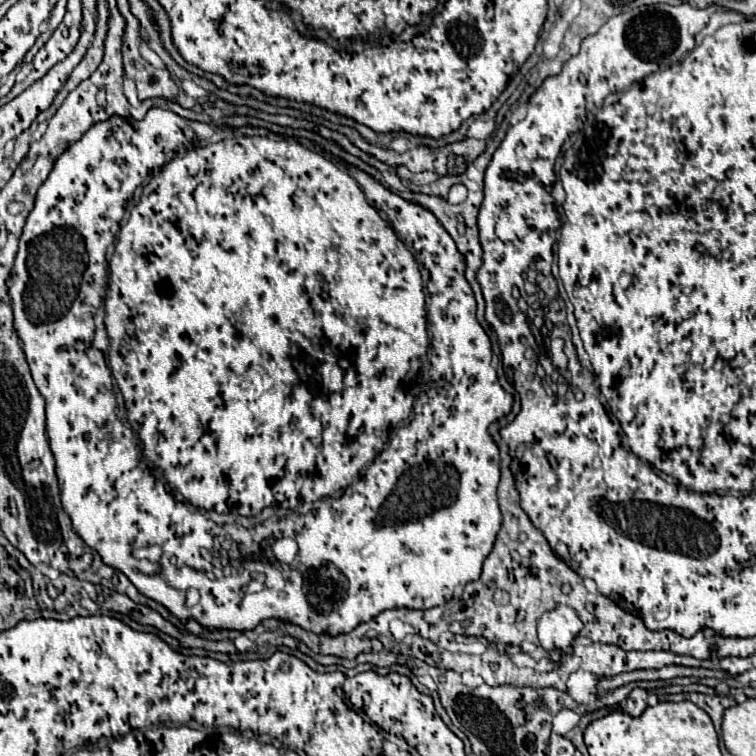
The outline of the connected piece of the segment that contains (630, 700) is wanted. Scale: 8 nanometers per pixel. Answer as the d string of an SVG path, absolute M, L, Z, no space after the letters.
M634 688L630 692L630 696L626 698L626 702L624 702L624 712L630 714L630 716L634 716L634 718L640 716L648 708L646 698L648 698L648 694L646 694L644 688Z

